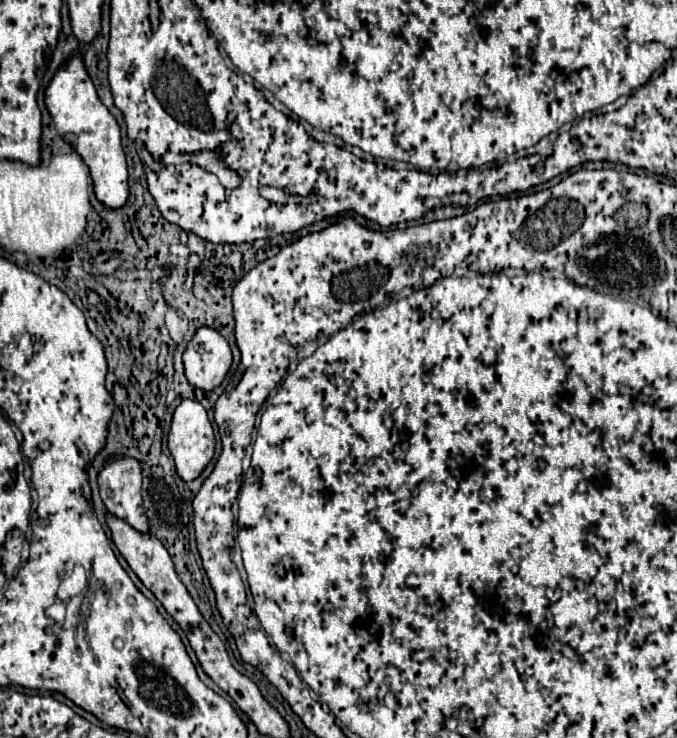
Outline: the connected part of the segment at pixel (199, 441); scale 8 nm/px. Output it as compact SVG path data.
M183 400L175 408L171 430L169 430L169 450L173 454L177 474L185 482L195 480L205 470L205 466L211 462L211 458L215 454L215 436L213 436L213 426L211 426L211 422L207 418L207 410L199 402Z

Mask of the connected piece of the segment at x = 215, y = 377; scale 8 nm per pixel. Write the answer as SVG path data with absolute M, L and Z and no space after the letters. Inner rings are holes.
M199 328L183 354L185 376L199 390L217 388L225 380L231 362L233 354L227 340L213 328Z

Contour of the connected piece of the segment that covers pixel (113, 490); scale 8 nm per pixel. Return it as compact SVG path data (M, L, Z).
M129 456L111 458L97 476L103 504L137 530L149 530L141 504L141 462Z

